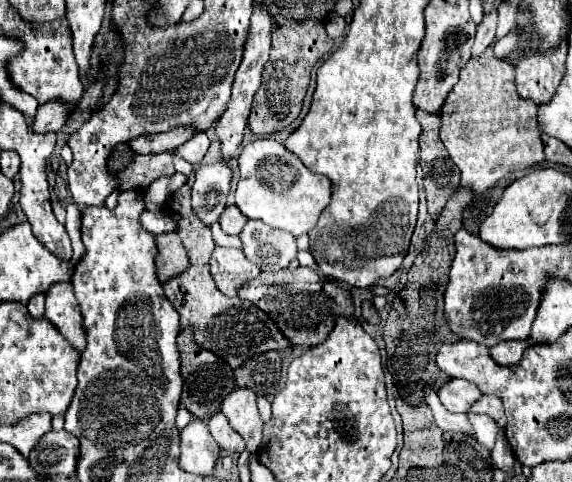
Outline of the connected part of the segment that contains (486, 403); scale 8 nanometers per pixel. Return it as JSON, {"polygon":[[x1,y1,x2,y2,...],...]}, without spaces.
{"polygon":[[485,395,485,397,479,399,479,403,475,403,475,407,471,409,471,413,475,413,475,411,477,411,477,413,487,413,489,417,495,419,495,423,497,423,501,429,505,429,507,419,505,419,503,403,501,403,499,397,495,397,495,395]]}

